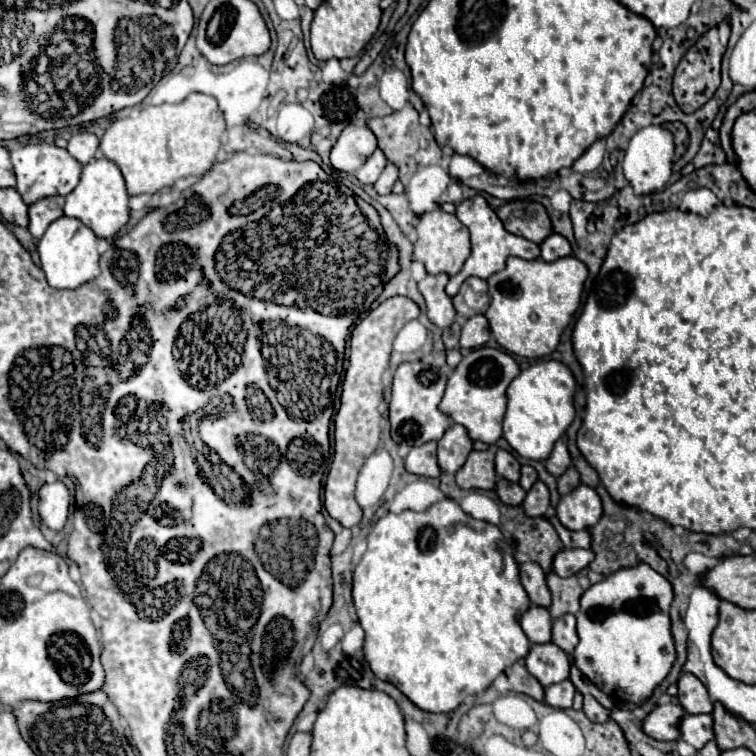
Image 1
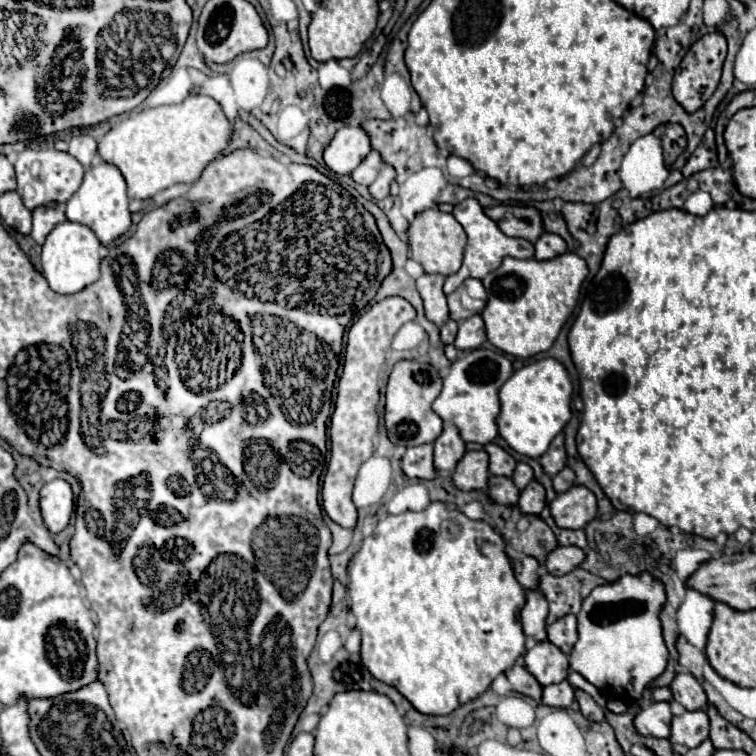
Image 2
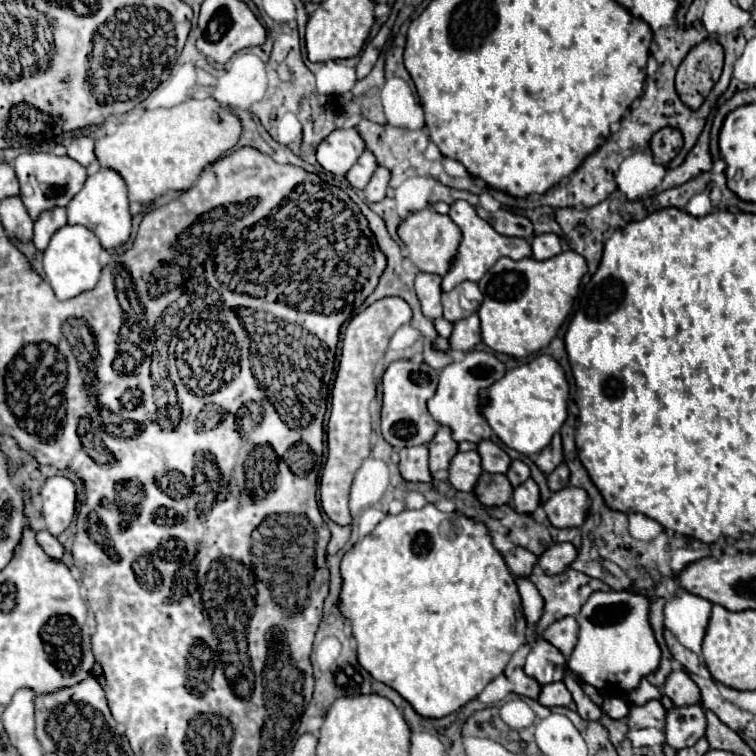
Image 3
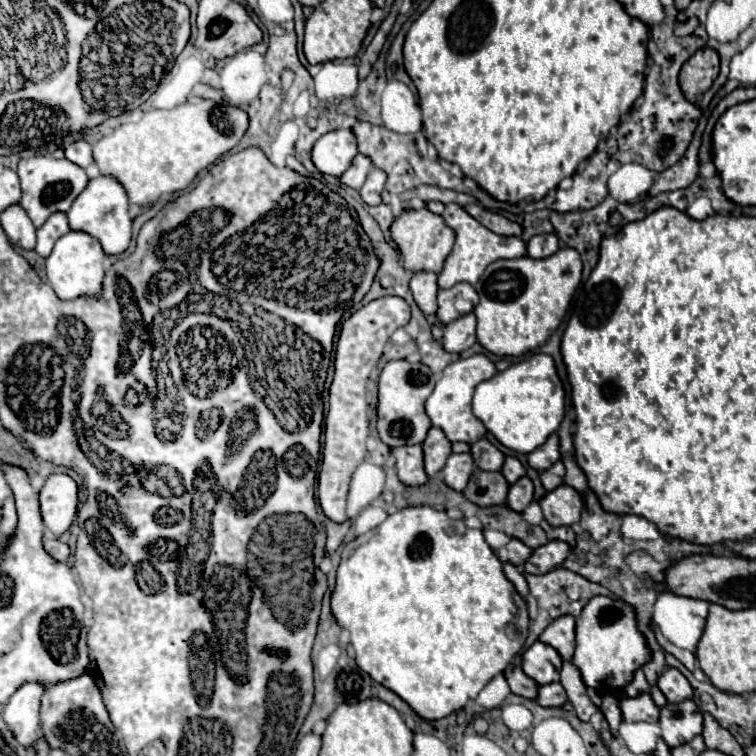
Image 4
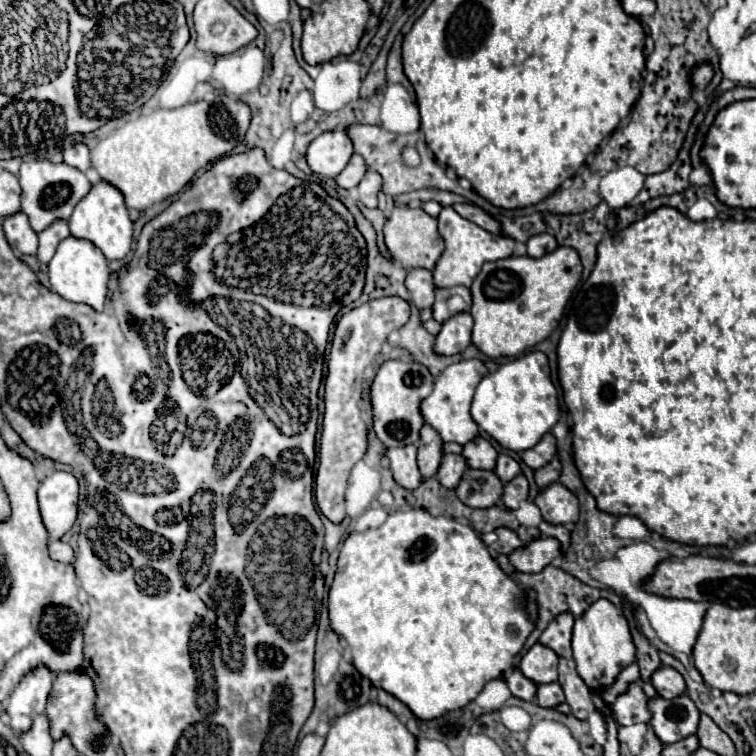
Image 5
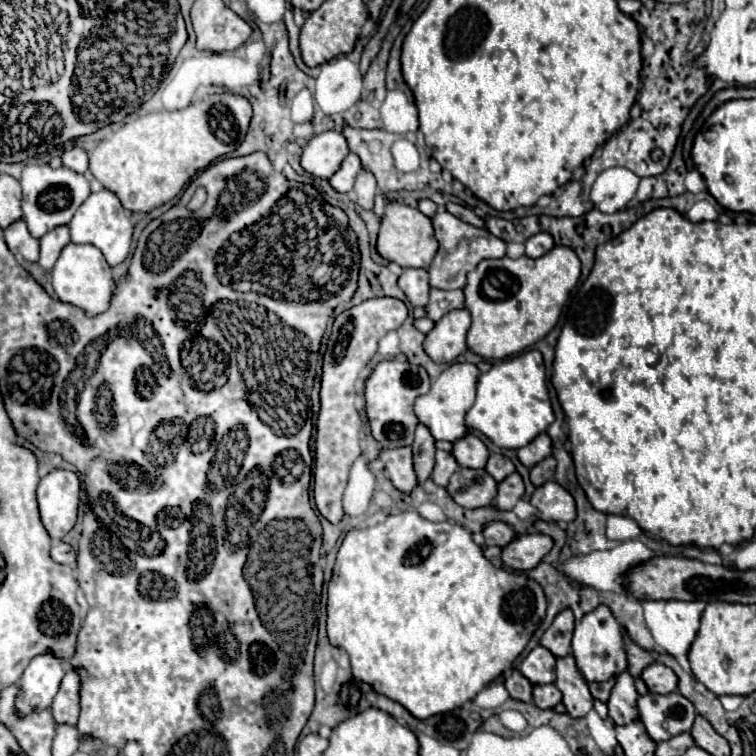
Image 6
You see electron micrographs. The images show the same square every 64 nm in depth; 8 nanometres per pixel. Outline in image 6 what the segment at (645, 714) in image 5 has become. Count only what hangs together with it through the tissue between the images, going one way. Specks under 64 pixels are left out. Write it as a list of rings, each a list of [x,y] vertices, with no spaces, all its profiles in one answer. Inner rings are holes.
[[[624,672],[618,676],[618,682],[610,694],[610,700],[608,700],[608,710],[610,710],[610,720],[614,724],[630,724],[634,720],[640,718],[640,712],[638,712],[638,698],[640,694],[636,692],[636,686],[634,686],[634,678]]]

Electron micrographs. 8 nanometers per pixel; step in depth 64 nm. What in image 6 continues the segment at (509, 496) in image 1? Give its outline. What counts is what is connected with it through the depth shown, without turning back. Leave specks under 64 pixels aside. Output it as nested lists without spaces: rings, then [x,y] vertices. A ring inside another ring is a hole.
[[[460,468],[446,486],[450,496],[464,508],[482,508],[494,504],[498,482],[486,470]]]

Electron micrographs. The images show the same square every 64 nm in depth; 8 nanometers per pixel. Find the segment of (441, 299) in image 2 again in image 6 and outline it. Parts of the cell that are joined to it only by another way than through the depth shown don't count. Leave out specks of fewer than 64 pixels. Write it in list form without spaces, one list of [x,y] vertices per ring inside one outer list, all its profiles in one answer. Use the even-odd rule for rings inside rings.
[[[424,268],[402,270],[398,284],[404,290],[404,294],[412,306],[426,306],[428,304],[428,292],[430,292],[428,280],[430,278],[428,278],[428,272]]]

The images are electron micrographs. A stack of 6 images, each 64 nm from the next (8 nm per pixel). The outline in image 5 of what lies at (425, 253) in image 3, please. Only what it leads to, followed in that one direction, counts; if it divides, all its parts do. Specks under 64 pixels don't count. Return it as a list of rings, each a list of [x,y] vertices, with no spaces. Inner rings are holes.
[[[396,206],[384,226],[384,242],[396,262],[400,262],[406,270],[410,268],[428,268],[434,270],[438,258],[444,252],[444,238],[438,234],[438,220],[428,216],[422,208]]]

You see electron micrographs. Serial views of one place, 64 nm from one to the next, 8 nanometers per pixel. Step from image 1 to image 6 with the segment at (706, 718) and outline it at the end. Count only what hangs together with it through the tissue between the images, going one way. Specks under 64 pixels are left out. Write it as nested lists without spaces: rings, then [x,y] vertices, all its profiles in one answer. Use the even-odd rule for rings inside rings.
[[[678,692],[668,696],[648,694],[638,700],[640,720],[656,742],[670,740],[682,732],[690,732],[696,718],[694,704]]]

